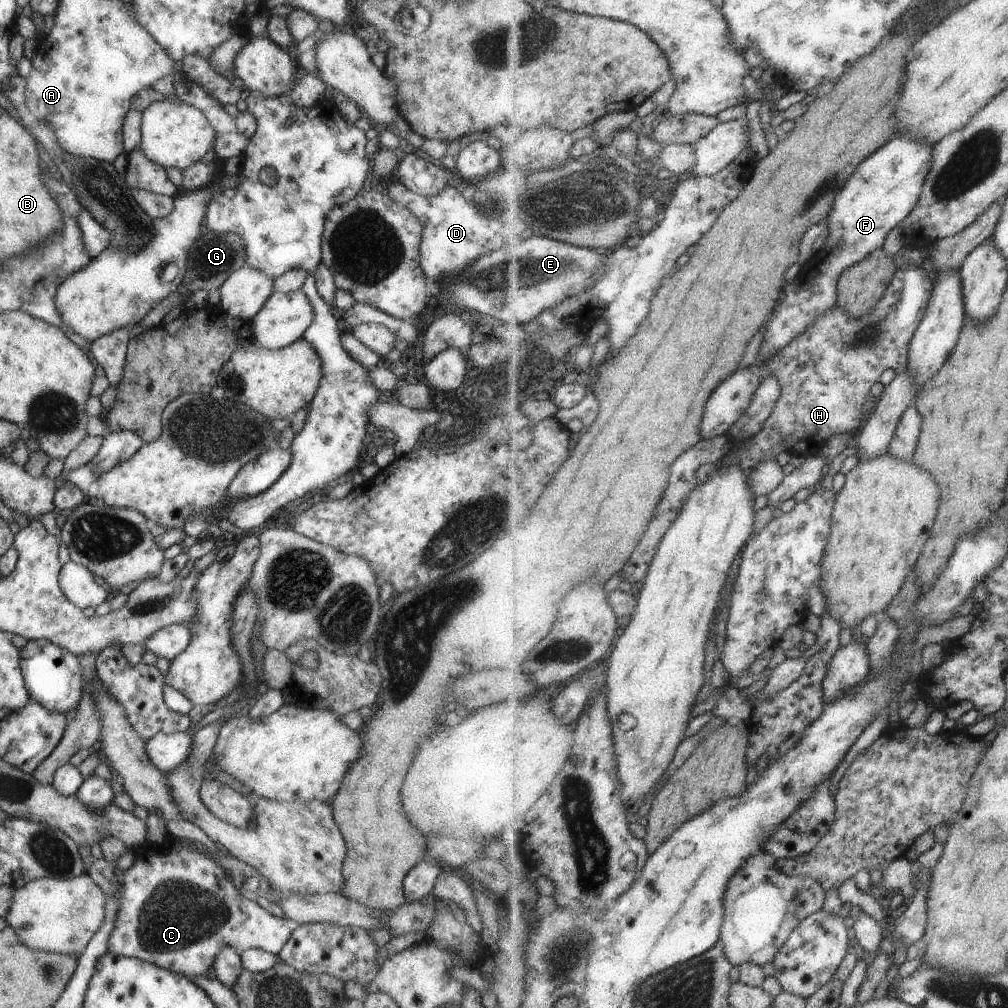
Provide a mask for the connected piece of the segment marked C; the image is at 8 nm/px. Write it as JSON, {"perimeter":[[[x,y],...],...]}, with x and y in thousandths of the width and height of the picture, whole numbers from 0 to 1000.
{"perimeter":[[[169,832],[152,839],[140,838],[129,843],[133,854],[125,863],[113,860],[117,874],[117,902],[106,930],[108,946],[138,951],[166,961],[187,971],[208,966],[209,956],[217,940],[229,939],[238,947],[243,941],[261,941],[275,948],[289,924],[296,918],[265,905],[260,899],[237,887],[223,862],[189,834],[180,837]]]}

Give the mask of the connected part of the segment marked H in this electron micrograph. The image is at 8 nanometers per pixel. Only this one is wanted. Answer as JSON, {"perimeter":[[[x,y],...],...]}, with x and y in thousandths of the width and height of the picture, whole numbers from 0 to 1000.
{"perimeter":[[[897,263],[891,267],[879,293],[862,312],[849,316],[829,304],[813,314],[801,329],[764,355],[760,365],[775,381],[775,391],[769,405],[755,427],[748,432],[745,442],[737,438],[733,444],[722,448],[717,456],[725,459],[728,453],[734,454],[737,466],[742,466],[757,455],[764,455],[777,447],[789,452],[809,453],[824,433],[852,425],[857,416],[856,403],[874,371],[882,365],[888,364],[889,370],[896,370],[901,365],[903,341],[923,304],[926,289],[926,282],[914,264]]]}

